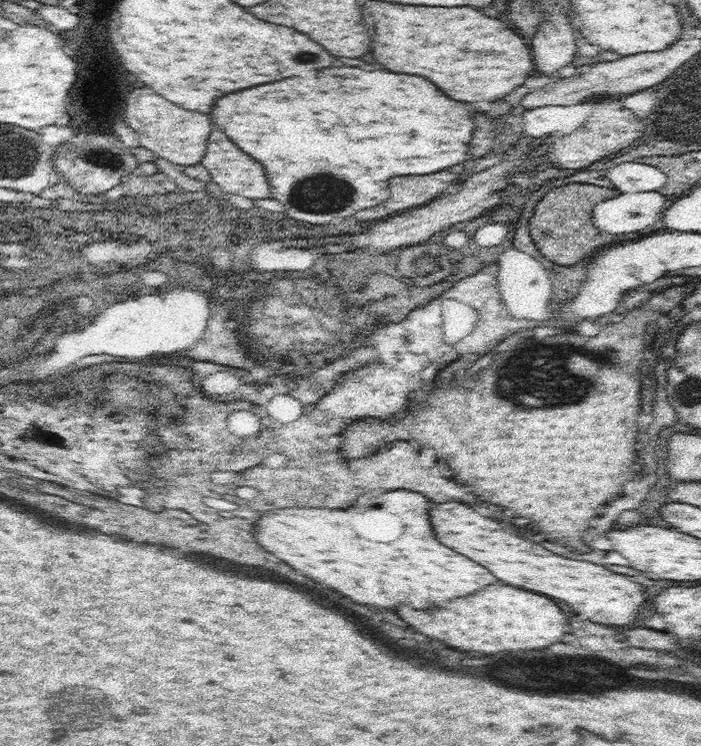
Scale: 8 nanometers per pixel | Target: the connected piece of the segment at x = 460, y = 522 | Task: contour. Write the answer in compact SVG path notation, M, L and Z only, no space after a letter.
M449 500L444 504L430 506L429 519L432 520L431 525L440 544L488 568L504 584L530 592L540 592L554 600L566 602L582 616L581 620L606 626L630 624L644 602L644 588L636 582L630 582L628 576L614 574L590 562L578 562L568 558L564 560L550 550L544 550L540 544L508 534L500 528L498 522L480 516L472 508L458 504L458 501Z

